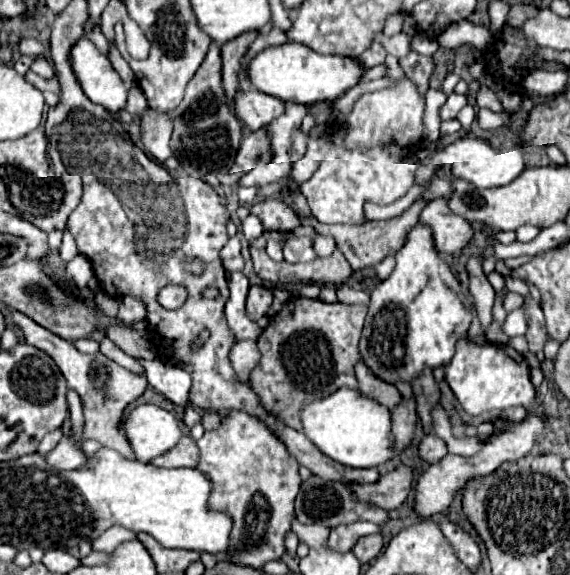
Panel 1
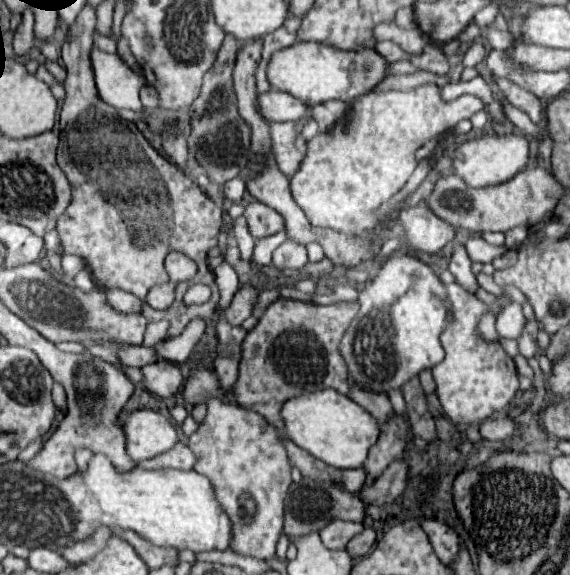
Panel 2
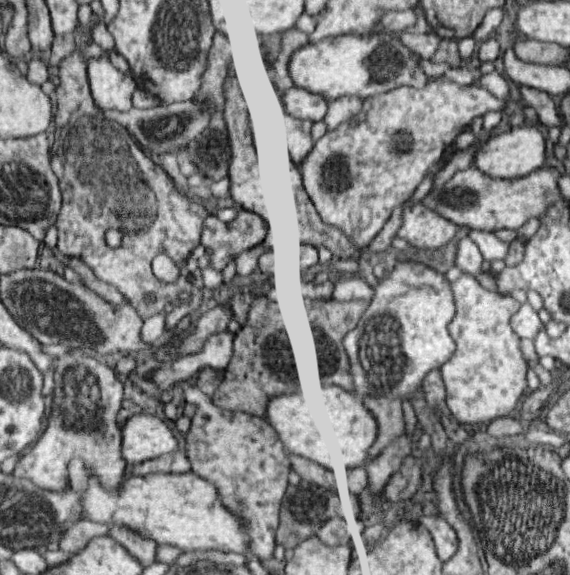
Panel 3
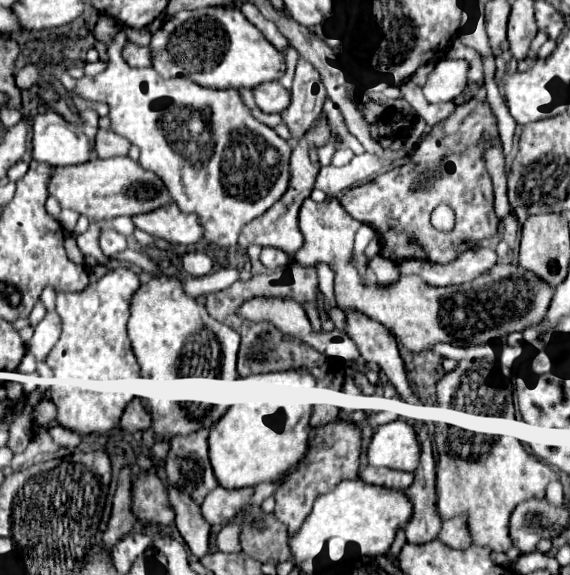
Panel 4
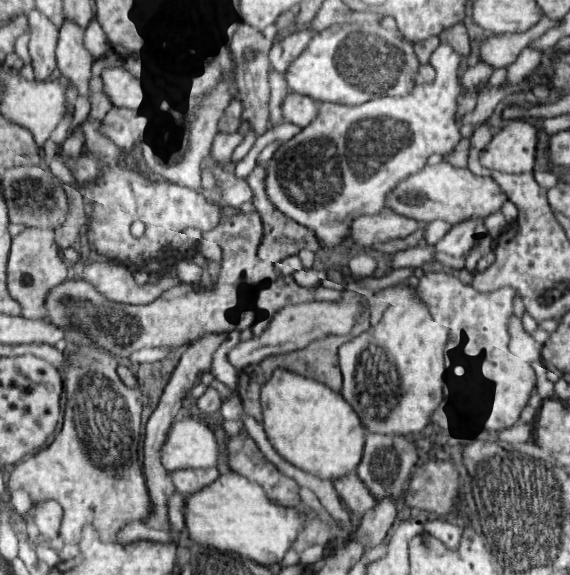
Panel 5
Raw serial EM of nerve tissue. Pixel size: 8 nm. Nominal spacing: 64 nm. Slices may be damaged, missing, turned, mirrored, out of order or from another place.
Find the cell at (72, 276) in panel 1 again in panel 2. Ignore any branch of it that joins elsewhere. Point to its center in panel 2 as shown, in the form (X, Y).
(71, 264)

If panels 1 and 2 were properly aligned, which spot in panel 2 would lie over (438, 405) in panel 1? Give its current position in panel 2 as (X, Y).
(426, 406)

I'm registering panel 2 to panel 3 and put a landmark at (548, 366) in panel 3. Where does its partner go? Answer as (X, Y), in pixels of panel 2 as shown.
(538, 369)

